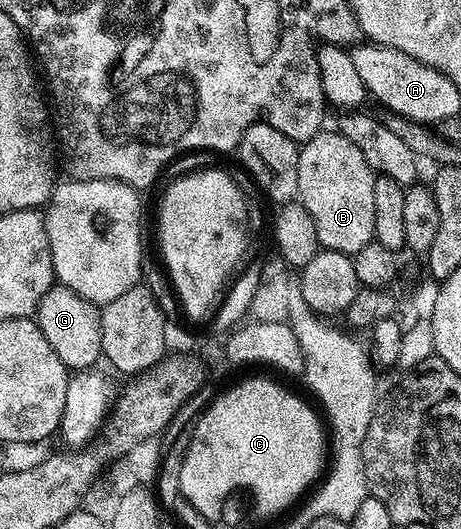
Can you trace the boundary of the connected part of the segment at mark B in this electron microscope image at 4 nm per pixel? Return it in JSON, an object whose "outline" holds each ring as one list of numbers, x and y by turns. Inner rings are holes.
{"outline":[[321,132,308,139,300,146,298,156,298,201,312,217,316,235,321,247,326,250,337,250,349,256,355,256,366,244,370,244,376,236,374,232,374,184,378,174,370,164,366,164,366,156,346,140,339,132]]}

